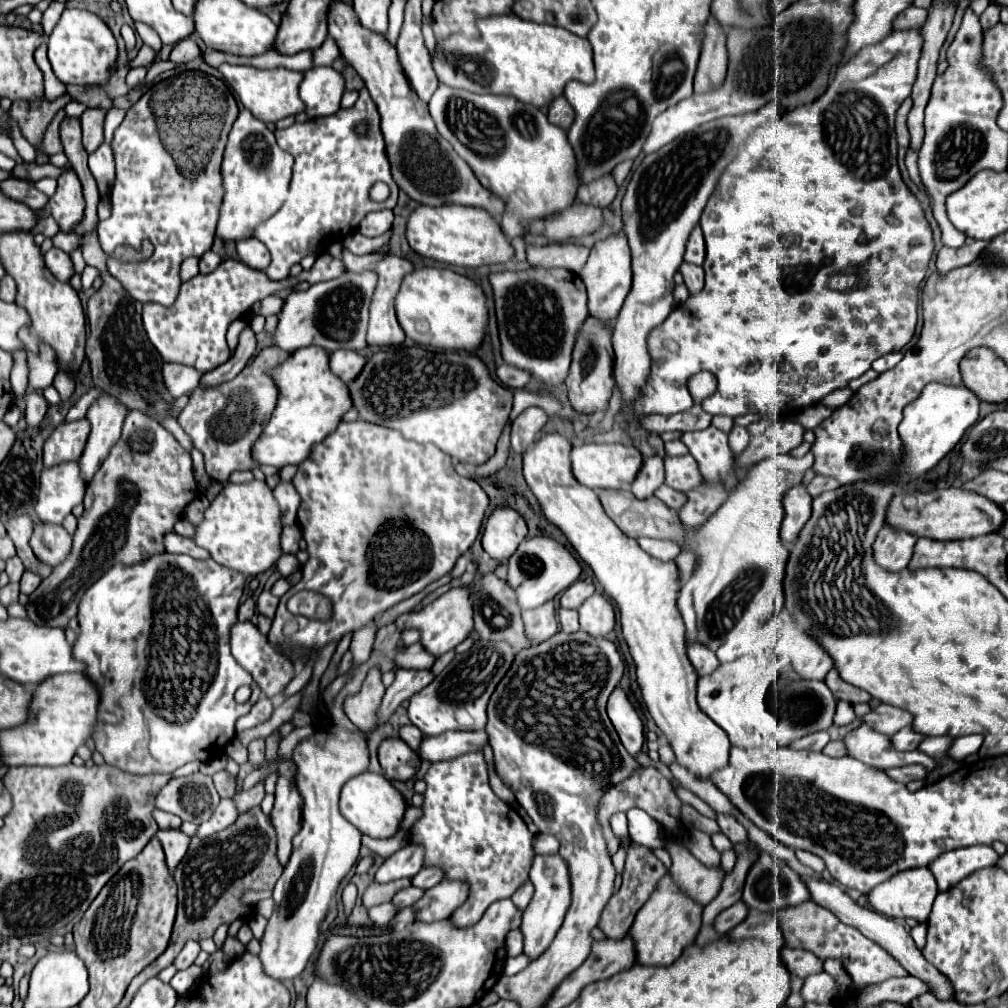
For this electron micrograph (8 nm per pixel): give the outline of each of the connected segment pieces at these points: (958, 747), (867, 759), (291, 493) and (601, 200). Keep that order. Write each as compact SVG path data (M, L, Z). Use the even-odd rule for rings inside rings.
M964 735L964 737L960 737L960 739L954 741L954 745L952 745L952 755L958 757L958 759L966 759L968 755L980 751L982 741L984 741L982 737L976 737L976 735Z
M860 723L860 727L852 729L844 737L848 755L876 769L904 767L912 763L924 765L928 771L934 769L934 761L922 751L898 751L892 747L892 739L884 733L874 731L868 723Z
M278 483L278 487L274 489L274 499L280 505L280 517L282 517L282 525L288 527L296 521L296 511L300 505L300 497L296 493L296 489L292 487L292 483Z
M606 175L606 177L598 179L598 181L592 181L592 183L584 185L584 187L580 187L578 189L578 201L590 203L590 205L596 205L596 207L604 209L614 201L616 191L618 191L618 187L616 187L612 175Z

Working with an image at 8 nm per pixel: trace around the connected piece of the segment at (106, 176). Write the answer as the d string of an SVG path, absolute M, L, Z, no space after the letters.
M100 145L100 147L88 157L88 165L90 165L90 171L92 171L94 179L98 181L100 195L106 195L108 189L112 187L114 171L116 171L112 147L110 147L110 145Z

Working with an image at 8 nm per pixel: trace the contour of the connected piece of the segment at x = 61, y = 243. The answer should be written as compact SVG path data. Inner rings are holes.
M58 233L52 241L54 241L56 247L60 247L60 249L66 251L66 253L70 253L70 251L76 249L76 247L80 247L80 239L78 239L74 233Z

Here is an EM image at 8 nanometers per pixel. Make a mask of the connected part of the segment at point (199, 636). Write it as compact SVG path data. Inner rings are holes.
M160 553L160 555L152 555L148 561L136 563L136 565L112 565L112 569L108 569L104 573L104 577L100 577L82 597L80 601L80 609L78 609L78 623L80 623L80 633L78 639L74 643L74 655L86 663L86 673L90 675L92 681L96 681L96 685L100 687L100 707L98 707L98 725L96 725L96 749L98 753L102 753L102 757L106 759L108 765L114 765L118 769L124 769L128 773L134 775L148 775L148 773L172 773L178 767L186 765L188 761L200 759L212 759L220 753L218 749L218 737L222 731L230 731L226 737L232 741L234 739L234 725L236 721L246 715L252 705L258 701L260 697L260 687L256 685L256 681L252 679L252 675L238 665L238 661L232 657L230 653L230 627L236 623L236 611L238 611L238 603L244 591L244 583L246 577L236 573L234 569L222 567L212 559L192 559L190 555L172 555L172 553ZM248 685L252 687L252 697L240 705L234 701L234 693L238 687Z

